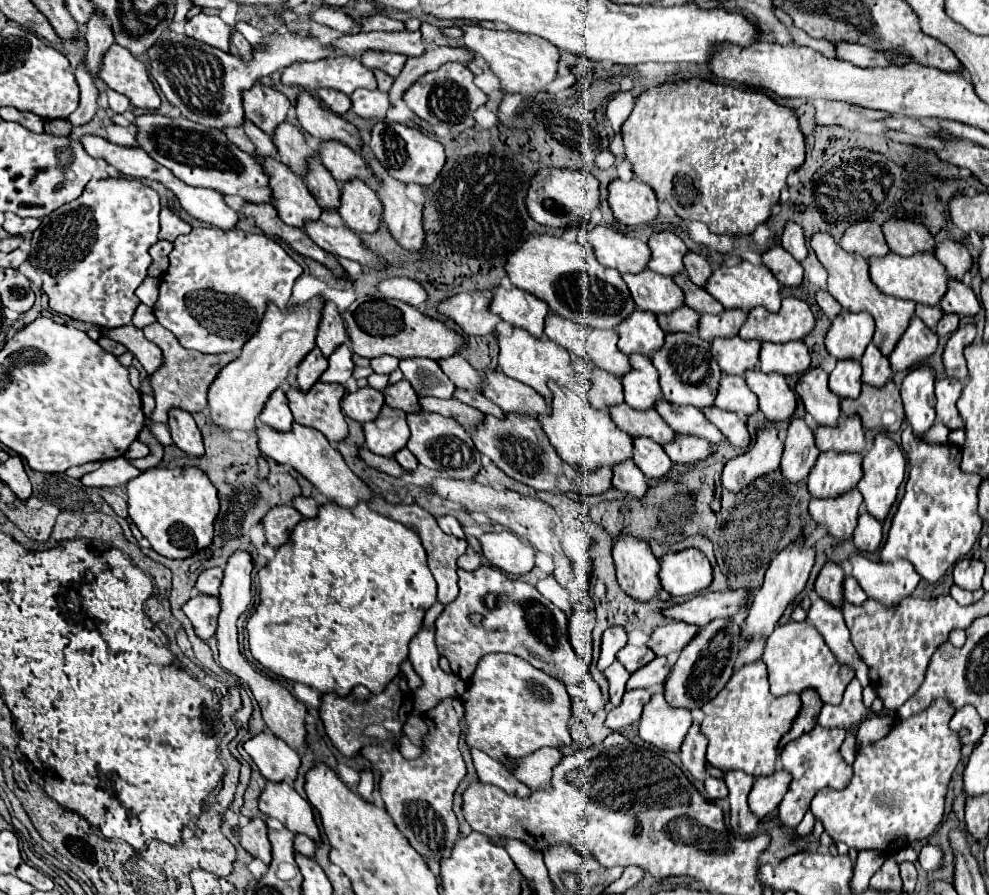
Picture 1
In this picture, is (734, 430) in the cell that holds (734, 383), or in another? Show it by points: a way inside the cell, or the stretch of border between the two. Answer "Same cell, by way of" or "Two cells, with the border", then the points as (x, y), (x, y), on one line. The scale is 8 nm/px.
Two cells, with the border (714, 405), (718, 406), (718, 408), (730, 412), (737, 412), (739, 415), (742, 415), (746, 418)

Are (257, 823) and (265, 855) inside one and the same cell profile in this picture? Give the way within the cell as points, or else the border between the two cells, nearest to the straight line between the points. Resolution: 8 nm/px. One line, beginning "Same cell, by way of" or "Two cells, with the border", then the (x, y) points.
Same cell, by way of (261, 839)

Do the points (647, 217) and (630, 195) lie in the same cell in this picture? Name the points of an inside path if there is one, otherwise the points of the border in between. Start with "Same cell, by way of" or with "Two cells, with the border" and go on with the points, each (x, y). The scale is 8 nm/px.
Same cell, by way of (636, 208)

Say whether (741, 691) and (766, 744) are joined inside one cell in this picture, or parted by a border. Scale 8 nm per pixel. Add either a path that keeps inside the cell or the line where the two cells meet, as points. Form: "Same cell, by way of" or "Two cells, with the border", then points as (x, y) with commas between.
Same cell, by way of (753, 718)

